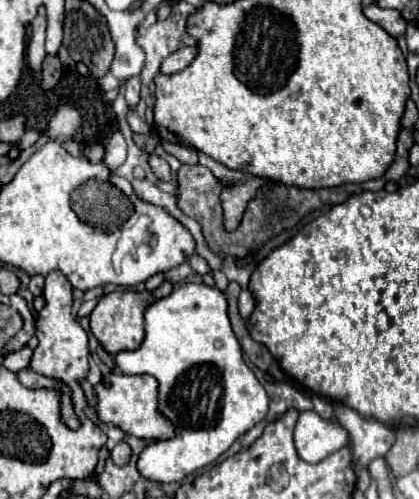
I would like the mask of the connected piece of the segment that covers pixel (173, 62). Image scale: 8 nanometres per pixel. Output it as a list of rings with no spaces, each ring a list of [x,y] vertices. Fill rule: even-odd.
[[[185,46],[185,48],[177,50],[175,54],[171,54],[171,56],[163,62],[161,72],[163,72],[163,74],[181,72],[181,70],[185,70],[185,68],[193,62],[195,56],[197,56],[197,46]]]

